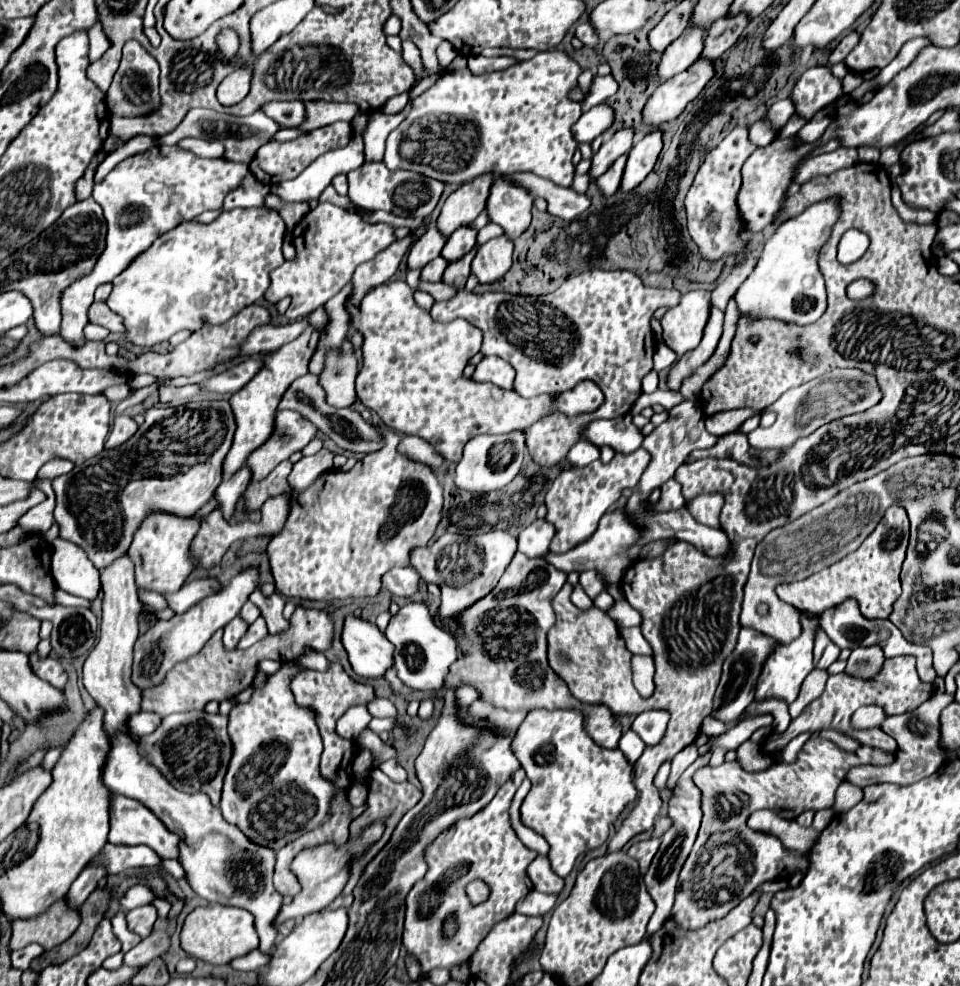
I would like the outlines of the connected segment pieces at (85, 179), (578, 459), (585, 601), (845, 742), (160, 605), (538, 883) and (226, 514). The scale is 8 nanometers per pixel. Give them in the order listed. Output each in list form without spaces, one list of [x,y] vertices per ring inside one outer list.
[[[103,151],[91,161],[91,165],[87,167],[87,171],[85,171],[85,175],[77,181],[77,201],[81,201],[81,199],[87,199],[89,195],[91,195],[91,191],[93,191],[93,175],[95,175],[95,167],[97,167],[97,163],[101,163],[103,161]]]
[[[577,441],[577,445],[573,445],[571,451],[567,453],[567,461],[575,467],[585,467],[597,459],[599,449],[595,449],[595,445],[587,445],[587,441]]]
[[[577,585],[577,587],[573,589],[573,593],[571,593],[571,603],[573,603],[575,607],[583,609],[583,611],[587,611],[587,609],[593,607],[593,601],[585,595],[585,591],[583,591],[581,585]]]
[[[821,731],[819,737],[827,739],[827,741],[835,741],[835,745],[839,745],[841,749],[848,752],[853,752],[861,747],[861,744],[853,738],[841,735],[841,733],[833,733],[833,731]]]
[[[139,591],[139,599],[153,609],[159,609],[159,611],[167,609],[167,601],[163,599],[163,595],[157,595],[153,591]]]
[[[537,855],[531,861],[527,873],[537,891],[557,891],[559,893],[563,889],[563,879],[555,877],[555,873],[551,873],[551,865],[545,855]]]
[[[243,467],[239,469],[239,473],[235,473],[233,477],[229,479],[223,479],[221,485],[217,487],[215,491],[215,499],[223,511],[223,519],[229,521],[237,509],[237,503],[239,499],[243,497],[243,493],[247,491],[247,485],[251,481],[251,471],[249,467]]]

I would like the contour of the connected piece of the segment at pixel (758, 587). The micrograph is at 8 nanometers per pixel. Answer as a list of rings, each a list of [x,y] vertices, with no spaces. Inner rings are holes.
[[[783,527],[773,529],[755,549],[755,557],[751,563],[751,573],[747,579],[745,587],[745,599],[743,599],[743,609],[741,609],[741,625],[755,629],[777,643],[789,643],[799,637],[801,625],[799,625],[799,611],[781,601],[775,593],[775,587],[779,583],[791,581],[791,553],[783,553]]]

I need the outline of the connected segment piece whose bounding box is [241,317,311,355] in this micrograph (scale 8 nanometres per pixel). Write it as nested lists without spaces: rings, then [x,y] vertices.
[[[307,317],[291,321],[287,325],[279,325],[279,327],[273,327],[273,325],[257,327],[249,335],[249,339],[243,343],[241,355],[251,355],[251,353],[259,353],[259,351],[281,349],[283,345],[295,341],[299,337],[299,333],[303,333],[303,329],[307,329],[307,327],[311,327],[311,323],[307,321]]]

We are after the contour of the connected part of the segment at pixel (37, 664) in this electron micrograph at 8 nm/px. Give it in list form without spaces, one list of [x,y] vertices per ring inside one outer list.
[[[35,653],[31,655],[31,667],[35,671],[37,677],[49,681],[51,685],[55,685],[57,689],[63,689],[67,685],[67,671],[61,667],[59,661],[47,657],[47,659],[39,659]]]

